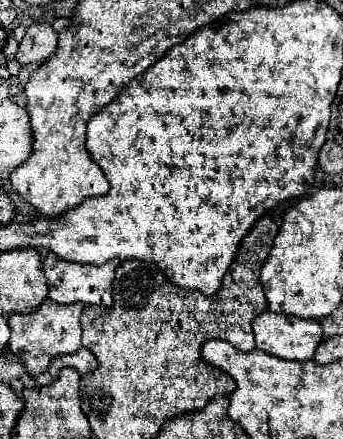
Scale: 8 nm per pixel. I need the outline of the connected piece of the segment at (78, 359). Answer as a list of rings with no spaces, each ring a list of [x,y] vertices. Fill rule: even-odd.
[[[80,347],[76,353],[70,353],[70,355],[60,355],[60,357],[52,359],[52,363],[48,367],[52,379],[58,379],[60,369],[64,369],[64,367],[74,367],[80,375],[88,375],[88,373],[96,371],[98,359],[86,347]]]

